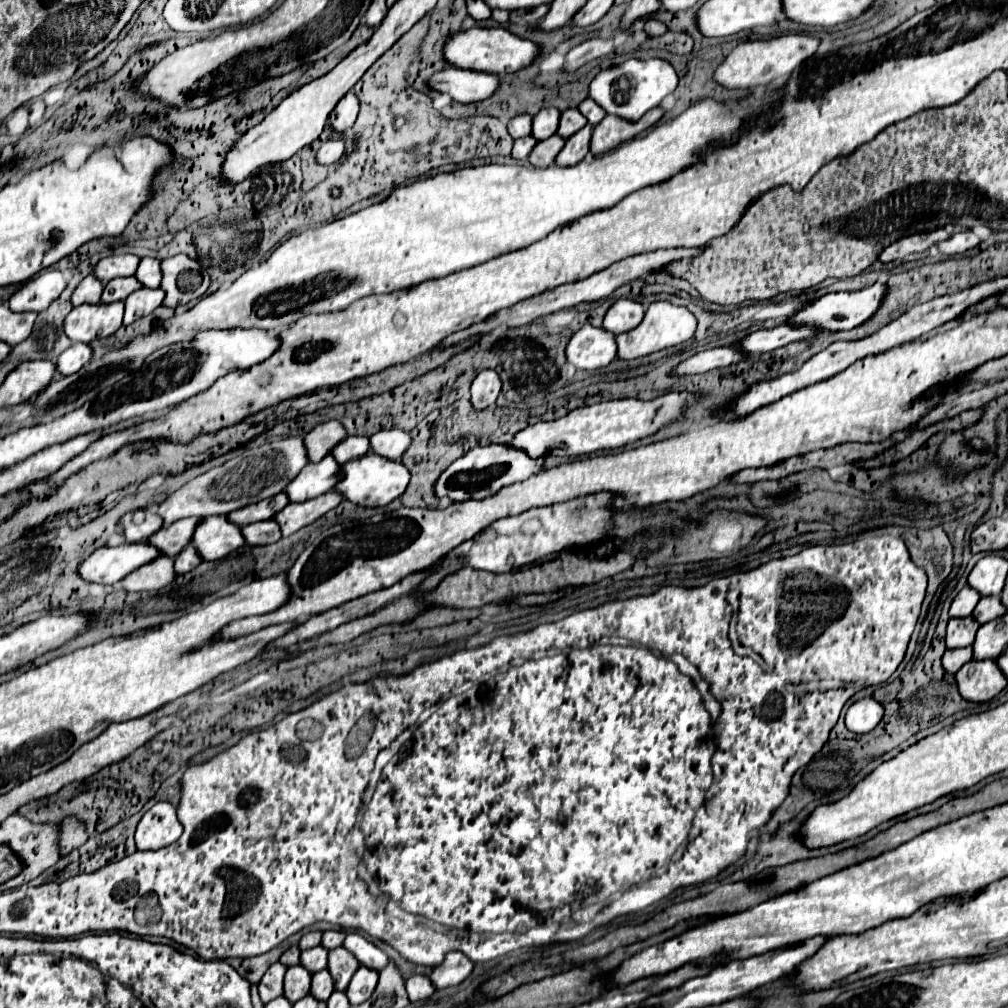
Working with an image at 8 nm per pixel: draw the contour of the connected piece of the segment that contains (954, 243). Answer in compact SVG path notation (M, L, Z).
M963 230L963 232L957 232L957 234L953 234L951 238L935 244L935 248L937 248L941 254L945 254L945 256L955 256L955 254L967 252L969 248L977 246L979 242L981 242L979 236L975 236L971 230Z

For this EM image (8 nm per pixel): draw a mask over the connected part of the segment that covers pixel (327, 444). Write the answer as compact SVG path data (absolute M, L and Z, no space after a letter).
M329 420L325 424L315 426L307 436L305 436L305 448L307 448L307 458L309 462L319 462L325 454L329 454L333 450L335 444L339 444L343 440L345 430L341 422Z

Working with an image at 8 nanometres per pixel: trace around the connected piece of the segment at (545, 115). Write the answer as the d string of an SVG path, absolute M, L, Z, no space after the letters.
M543 108L533 116L533 136L537 140L545 140L557 132L557 124L559 124L559 110Z

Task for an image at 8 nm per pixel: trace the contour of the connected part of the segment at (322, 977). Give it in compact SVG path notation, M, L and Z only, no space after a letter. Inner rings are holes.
M321 970L317 974L313 974L313 982L311 982L311 996L317 1000L327 1000L333 994L333 978L327 970Z

